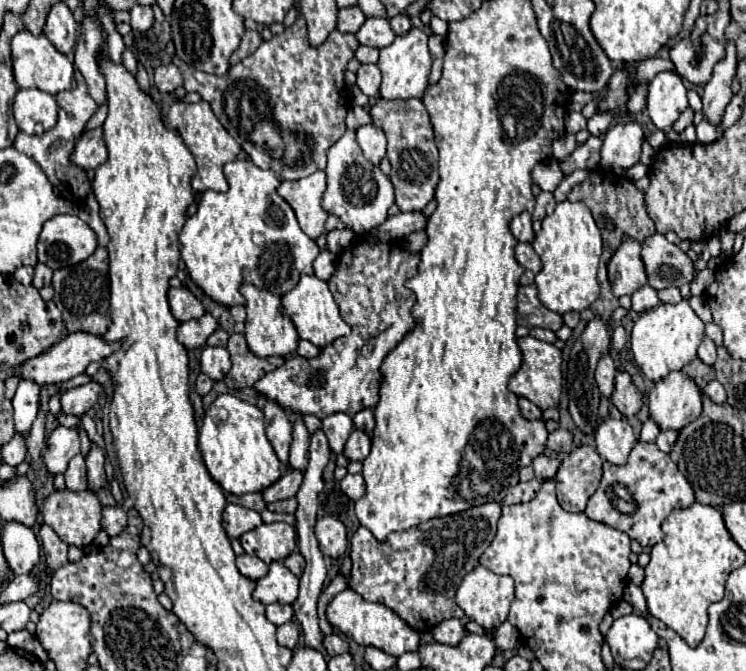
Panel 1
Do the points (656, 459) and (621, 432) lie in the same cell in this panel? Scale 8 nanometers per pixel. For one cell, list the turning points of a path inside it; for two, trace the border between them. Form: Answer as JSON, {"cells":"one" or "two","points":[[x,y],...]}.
{"cells":"two","points":[[605,461],[616,466],[626,464],[632,448],[637,444],[637,439]]}

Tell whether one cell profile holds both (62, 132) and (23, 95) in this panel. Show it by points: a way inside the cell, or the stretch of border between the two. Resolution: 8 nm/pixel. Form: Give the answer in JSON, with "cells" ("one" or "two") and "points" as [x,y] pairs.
{"cells":"two","points":[[19,131],[31,135],[40,135],[50,130],[50,128],[53,128],[57,122],[57,102],[55,99],[55,95]]}

